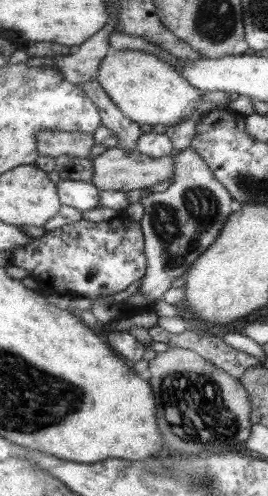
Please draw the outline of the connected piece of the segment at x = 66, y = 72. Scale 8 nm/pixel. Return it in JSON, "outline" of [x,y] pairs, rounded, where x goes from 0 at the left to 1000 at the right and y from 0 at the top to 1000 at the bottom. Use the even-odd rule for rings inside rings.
{"outline":[[[392,50],[354,73],[336,75],[313,89],[291,93],[287,107],[205,109],[213,139],[250,163],[302,173],[313,163],[358,159],[366,135],[381,119],[422,103],[407,89],[407,73],[422,60],[414,50]]]}

